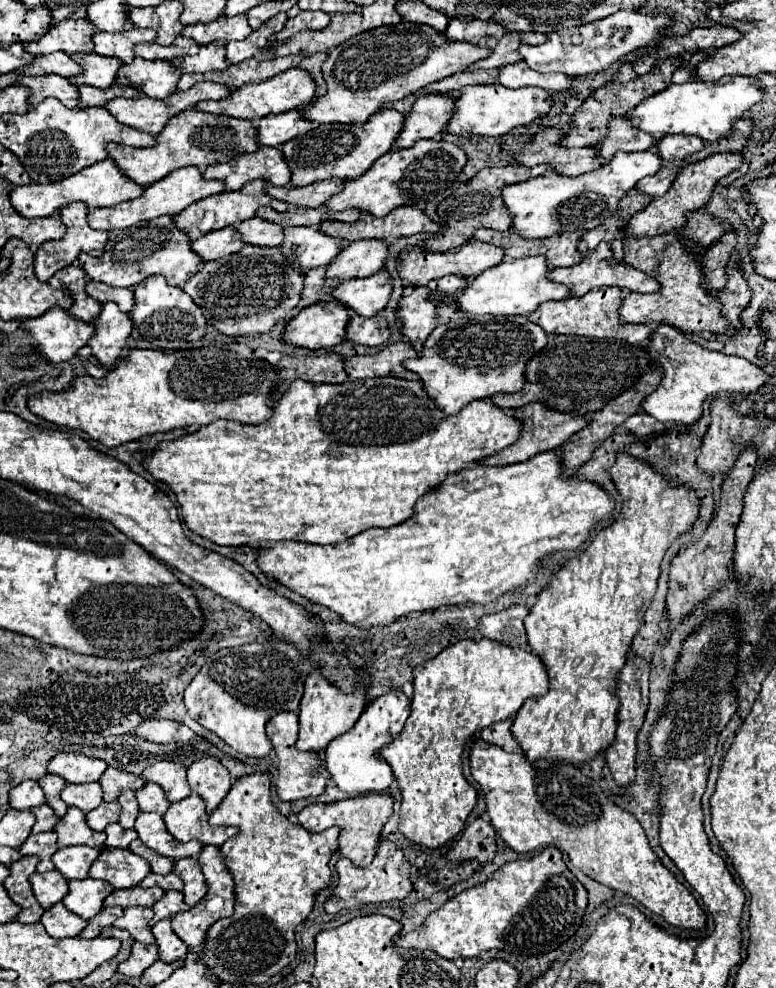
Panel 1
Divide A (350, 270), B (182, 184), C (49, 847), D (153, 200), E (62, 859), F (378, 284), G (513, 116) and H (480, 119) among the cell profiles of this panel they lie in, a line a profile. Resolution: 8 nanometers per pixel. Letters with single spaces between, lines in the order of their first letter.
A
B D
C
E
F
G H

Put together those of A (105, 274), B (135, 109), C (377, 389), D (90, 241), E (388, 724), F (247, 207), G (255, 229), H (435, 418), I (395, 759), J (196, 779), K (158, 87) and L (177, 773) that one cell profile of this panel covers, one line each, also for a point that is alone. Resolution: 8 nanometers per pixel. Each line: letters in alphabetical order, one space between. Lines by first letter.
A
B
C H
D
E
F
G
I
J
K
L

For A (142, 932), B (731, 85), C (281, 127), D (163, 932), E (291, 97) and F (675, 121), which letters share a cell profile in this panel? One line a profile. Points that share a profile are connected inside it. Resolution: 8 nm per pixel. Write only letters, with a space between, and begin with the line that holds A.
A
B F
C
D
E

